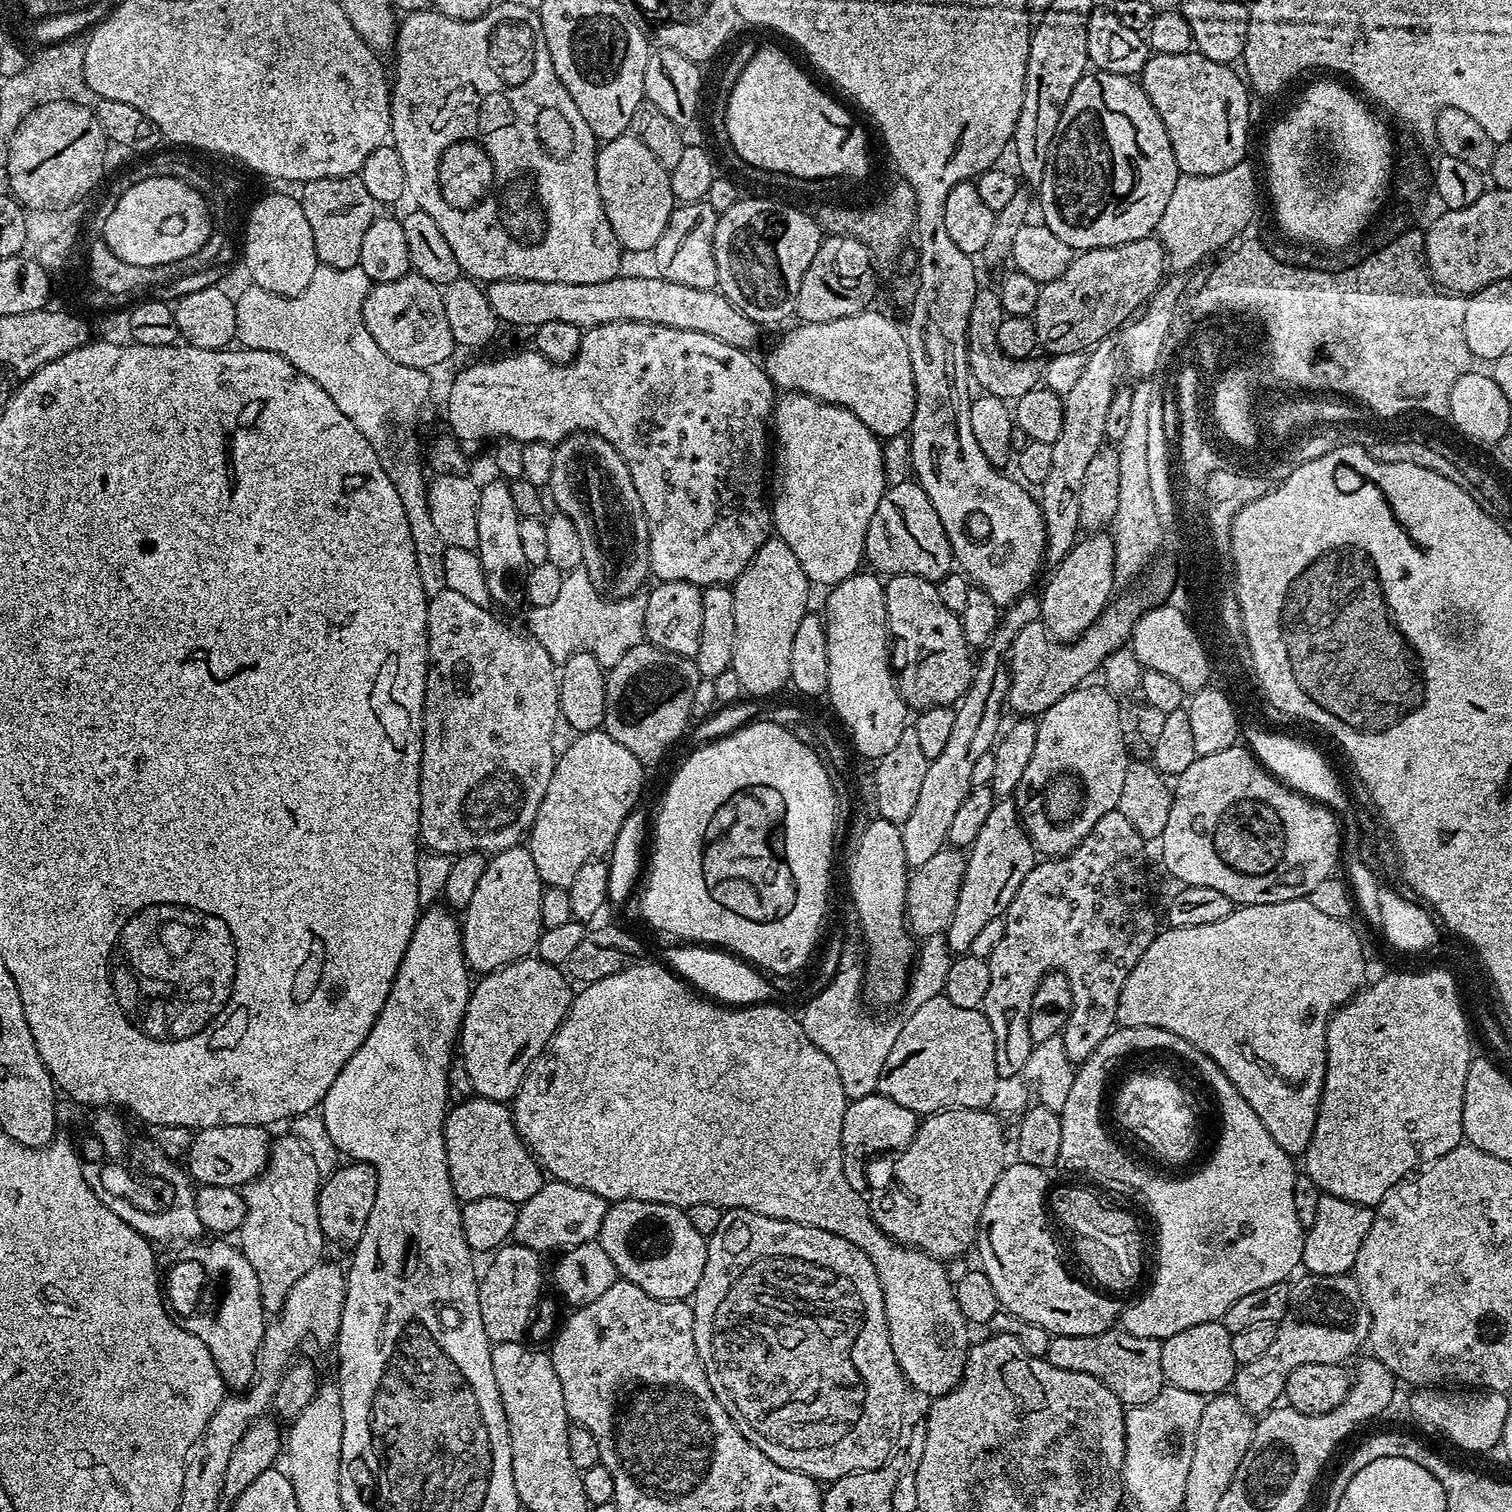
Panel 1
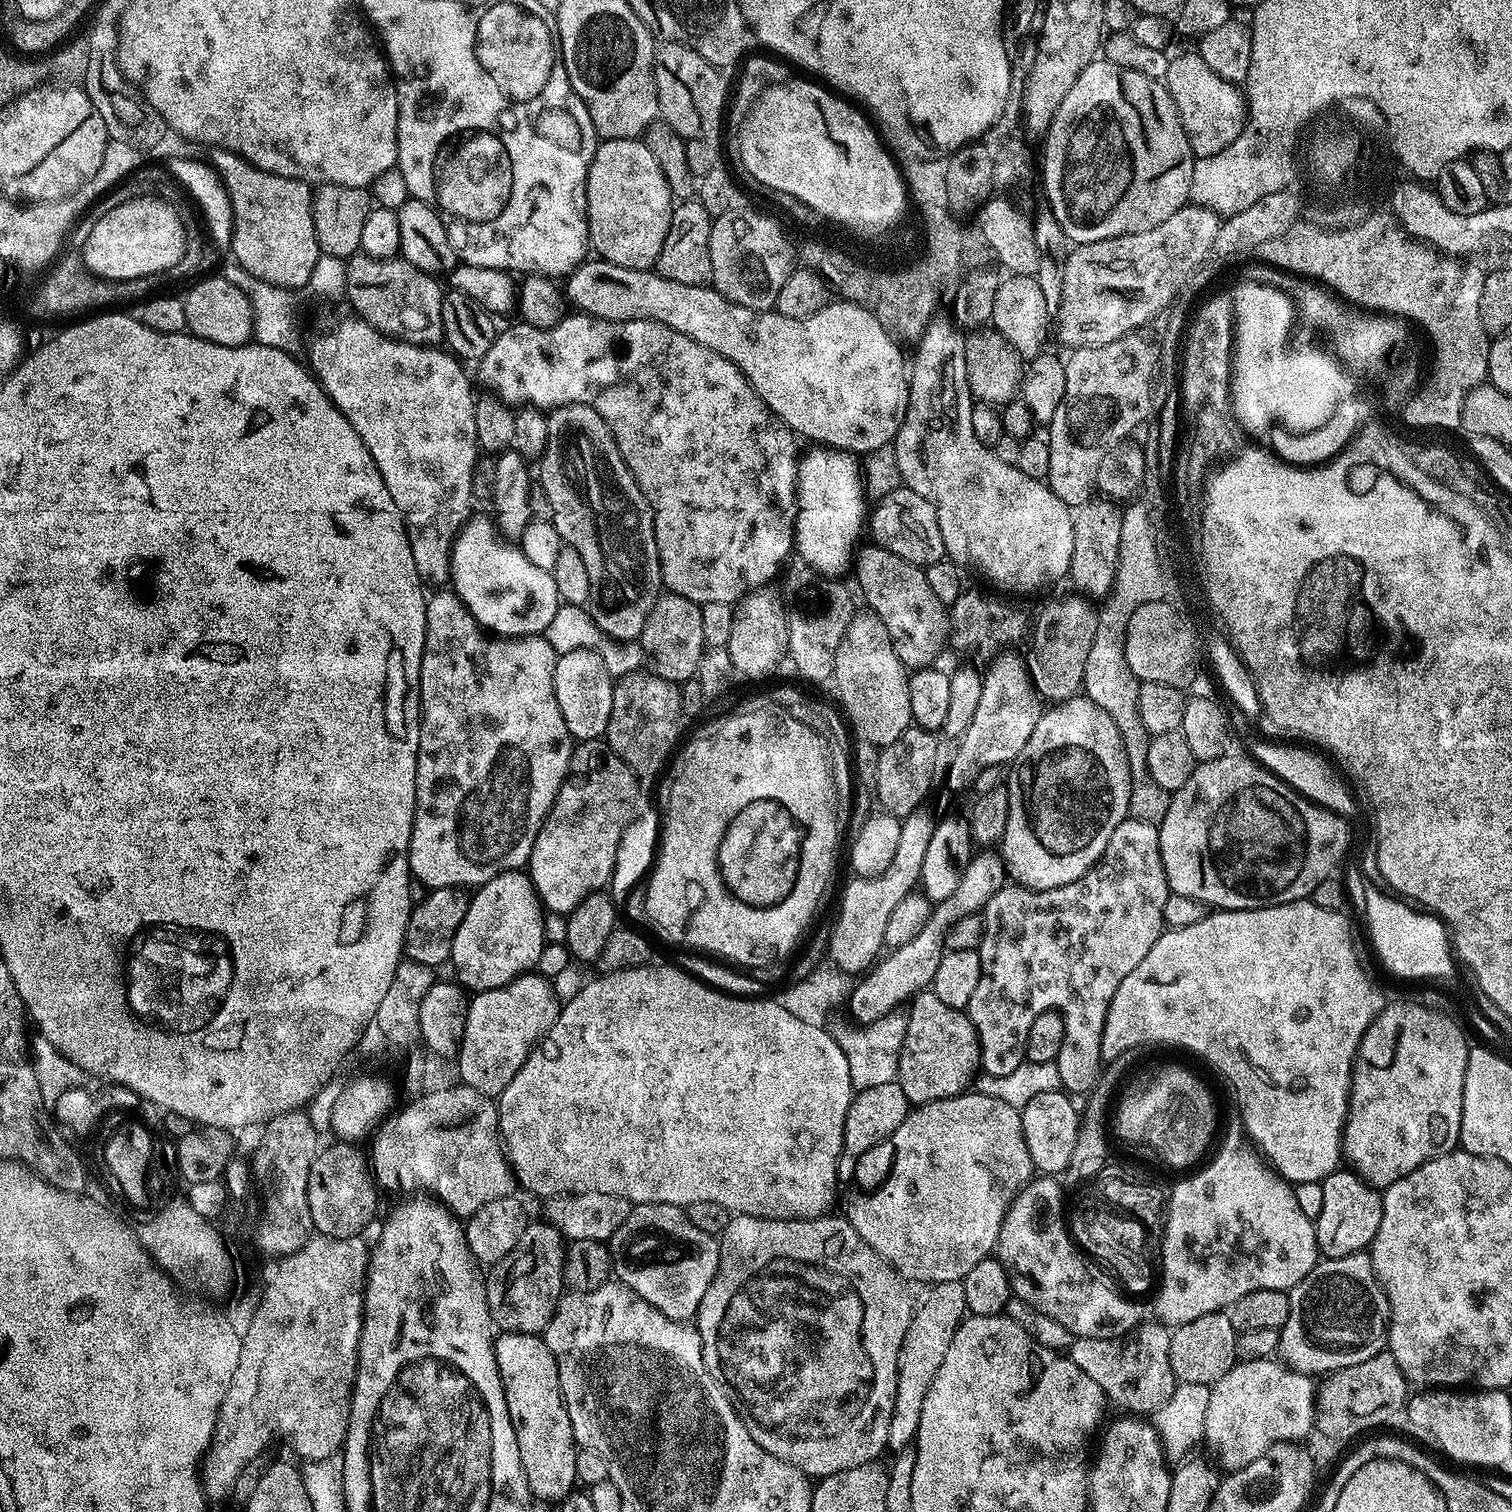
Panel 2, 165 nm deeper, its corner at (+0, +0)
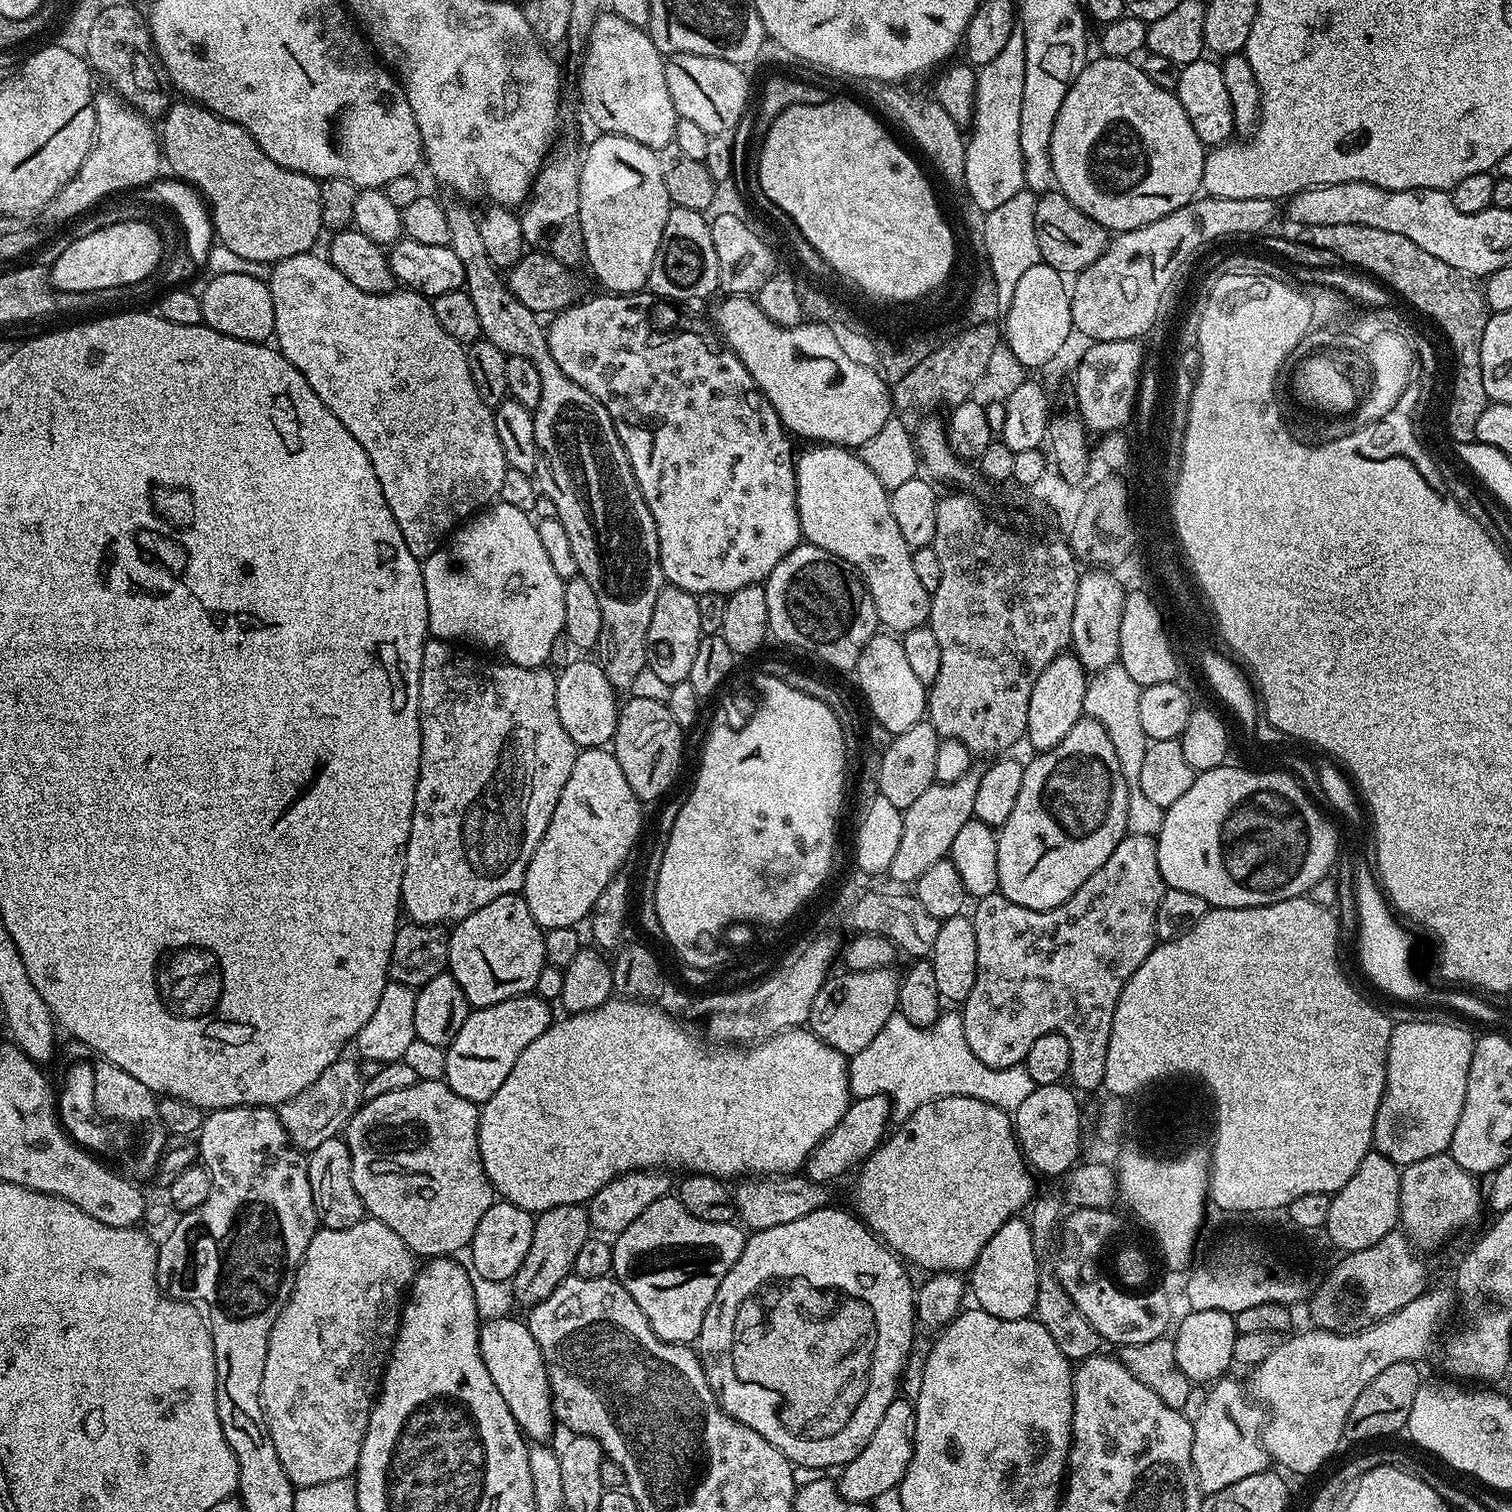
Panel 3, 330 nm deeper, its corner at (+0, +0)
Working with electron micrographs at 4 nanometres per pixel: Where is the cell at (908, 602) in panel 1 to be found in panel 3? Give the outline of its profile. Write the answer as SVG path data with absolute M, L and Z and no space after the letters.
M820 444L808 446L804 453L796 456L796 505L801 537L807 543L834 554L839 560L845 560L863 580L874 602L877 621L883 627L885 624L889 633L903 634L928 624L932 598L926 586L922 586L922 581L916 577L912 561L914 550L906 538L902 538L898 522L894 522L889 495L889 490L855 451L834 444Z

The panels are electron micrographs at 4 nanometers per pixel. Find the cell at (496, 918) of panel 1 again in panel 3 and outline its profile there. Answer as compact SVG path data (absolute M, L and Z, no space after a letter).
M515 892L502 894L502 898L486 902L482 910L474 910L451 929L448 937L447 971L462 985L462 994L473 1009L529 995L544 967L544 932L523 895Z

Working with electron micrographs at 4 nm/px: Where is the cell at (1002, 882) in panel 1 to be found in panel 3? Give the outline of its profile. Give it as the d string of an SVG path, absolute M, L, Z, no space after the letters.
M879 968L878 970L862 970L861 972L841 971L841 976L837 974L829 975L825 980L822 990L818 990L818 998L814 998L812 1009L808 1015L808 1024L811 1032L819 1038L825 1040L834 1050L838 1050L846 1057L857 1056L870 1042L878 1035L878 1030L886 1026L890 1017L897 1015L900 1003L900 982L901 977L895 976L892 968Z

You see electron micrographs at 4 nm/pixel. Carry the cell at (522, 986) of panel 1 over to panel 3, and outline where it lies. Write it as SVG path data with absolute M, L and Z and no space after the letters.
M529 994L515 996L506 1002L498 1002L494 1006L477 1008L469 1011L466 1022L462 1022L462 1030L448 1045L445 1054L446 1066L443 1079L458 1094L467 1100L473 1100L477 1106L483 1105L506 1082L506 1074L514 1070L514 1062L518 1062L518 1054L538 1038L554 1022L554 1015L549 1001Z

